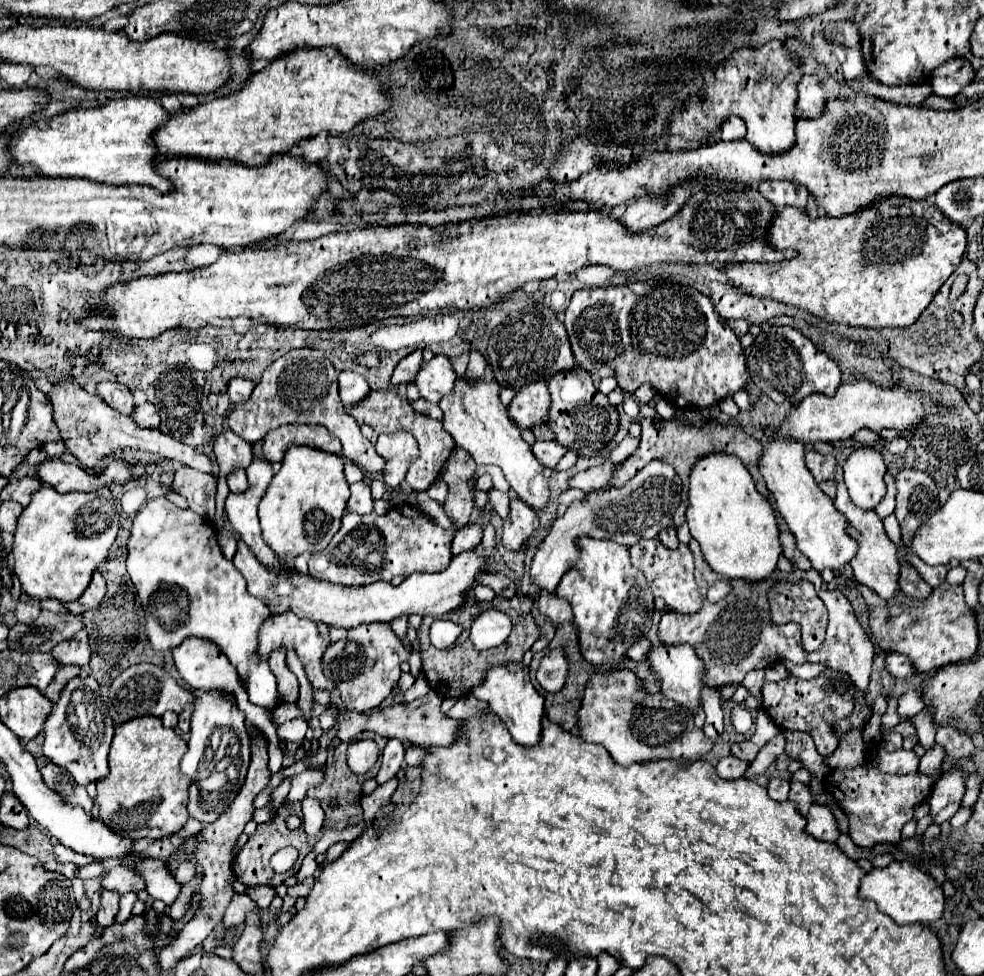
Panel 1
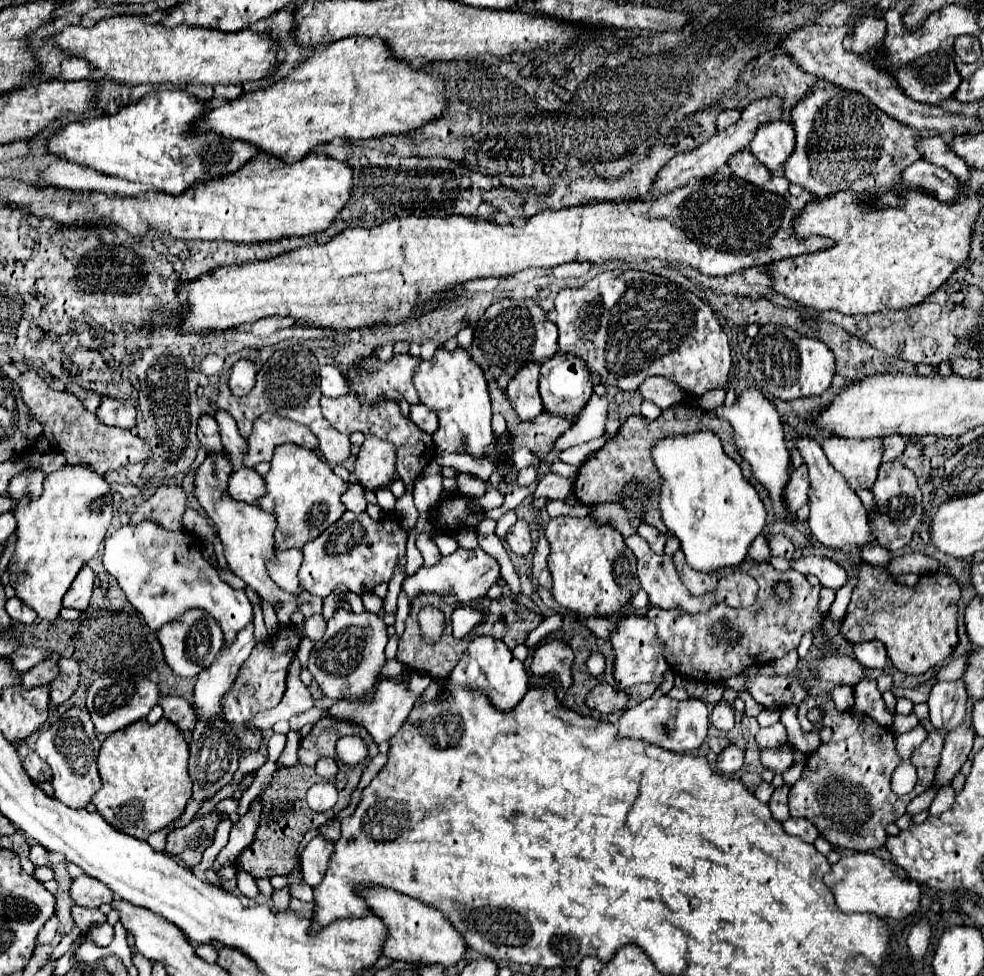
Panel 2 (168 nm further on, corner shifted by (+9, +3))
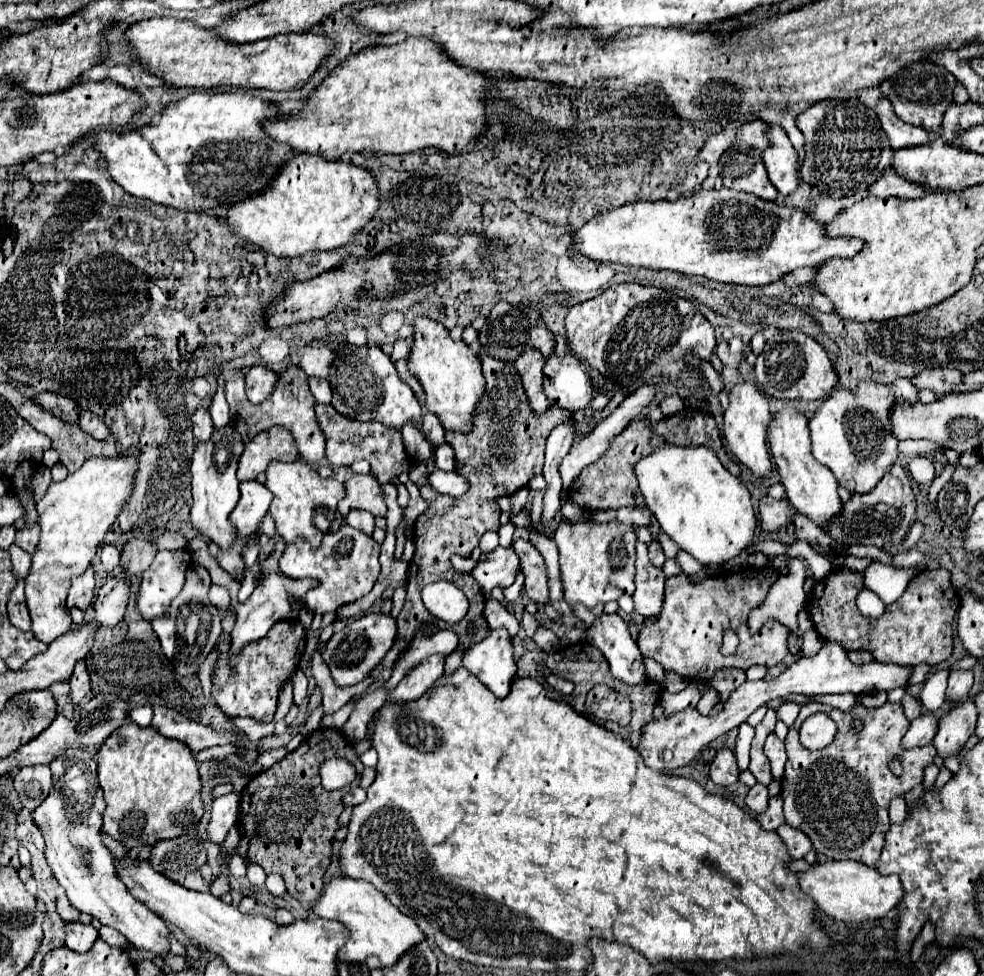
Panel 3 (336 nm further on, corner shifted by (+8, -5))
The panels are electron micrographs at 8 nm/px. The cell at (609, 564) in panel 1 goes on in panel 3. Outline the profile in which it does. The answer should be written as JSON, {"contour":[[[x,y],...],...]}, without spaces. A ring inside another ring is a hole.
{"contour":[[[618,521],[558,525],[558,529],[554,531],[554,541],[560,549],[560,571],[566,603],[584,603],[588,609],[592,609],[596,607],[596,603],[618,601],[620,595],[634,593],[636,529],[636,525],[626,525]]]}

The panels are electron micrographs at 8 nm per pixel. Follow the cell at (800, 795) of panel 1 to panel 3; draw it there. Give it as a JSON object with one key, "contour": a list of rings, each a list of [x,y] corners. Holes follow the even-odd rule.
{"contour":[[[770,797],[768,809],[756,817],[766,831],[776,831],[780,825],[784,825],[784,813],[782,813],[782,797]]]}

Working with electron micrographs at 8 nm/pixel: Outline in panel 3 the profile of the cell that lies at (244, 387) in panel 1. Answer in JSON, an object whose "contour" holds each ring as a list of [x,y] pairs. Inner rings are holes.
{"contour":[[[256,365],[250,367],[246,371],[246,395],[252,403],[260,403],[266,397],[272,395],[272,389],[276,387],[278,381],[278,373],[264,367],[264,365]]]}

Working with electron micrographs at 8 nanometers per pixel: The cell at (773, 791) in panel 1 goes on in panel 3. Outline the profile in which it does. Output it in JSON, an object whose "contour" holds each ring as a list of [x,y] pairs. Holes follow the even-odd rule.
{"contour":[[[756,783],[750,791],[748,791],[748,795],[746,795],[746,807],[752,811],[752,813],[764,813],[766,811],[766,807],[768,807],[768,791],[766,791],[766,785],[760,785],[760,783]]]}

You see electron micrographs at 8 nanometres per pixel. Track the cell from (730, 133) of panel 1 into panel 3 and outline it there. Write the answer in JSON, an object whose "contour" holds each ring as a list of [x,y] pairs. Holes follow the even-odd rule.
{"contour":[[[756,119],[756,121],[750,121],[750,123],[744,123],[740,129],[738,129],[738,139],[750,147],[758,147],[758,149],[766,149],[770,145],[770,141],[766,139],[766,133],[768,133],[770,125],[762,119]]]}

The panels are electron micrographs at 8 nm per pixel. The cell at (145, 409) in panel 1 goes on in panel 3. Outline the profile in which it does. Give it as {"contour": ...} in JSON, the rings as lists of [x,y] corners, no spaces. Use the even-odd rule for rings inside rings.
{"contour":[[[80,413],[78,423],[80,423],[80,429],[84,429],[84,433],[88,433],[90,437],[106,439],[110,435],[110,431],[104,425],[104,421],[98,415],[94,415],[94,413]]]}

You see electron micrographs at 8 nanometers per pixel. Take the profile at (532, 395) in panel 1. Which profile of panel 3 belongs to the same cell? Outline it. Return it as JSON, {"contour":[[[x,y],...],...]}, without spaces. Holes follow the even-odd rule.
{"contour":[[[538,349],[524,351],[516,361],[516,369],[522,377],[530,407],[536,413],[544,413],[548,409],[548,399],[544,397],[544,389],[542,389],[542,367],[544,367],[544,363],[546,363],[546,359]]]}

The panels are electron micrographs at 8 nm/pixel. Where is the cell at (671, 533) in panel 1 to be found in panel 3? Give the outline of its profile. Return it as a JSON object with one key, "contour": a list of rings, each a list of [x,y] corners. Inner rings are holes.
{"contour":[[[654,539],[654,541],[648,545],[648,549],[650,549],[650,561],[652,561],[652,565],[654,565],[654,567],[662,567],[664,561],[666,561],[666,555],[664,555],[660,543]]]}

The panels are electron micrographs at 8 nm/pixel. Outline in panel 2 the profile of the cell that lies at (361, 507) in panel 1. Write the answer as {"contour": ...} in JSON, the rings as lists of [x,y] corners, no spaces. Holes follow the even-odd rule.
{"contour":[[[347,483],[347,491],[343,493],[343,503],[349,511],[353,513],[363,513],[367,507],[365,495],[363,495],[363,487],[359,483]]]}

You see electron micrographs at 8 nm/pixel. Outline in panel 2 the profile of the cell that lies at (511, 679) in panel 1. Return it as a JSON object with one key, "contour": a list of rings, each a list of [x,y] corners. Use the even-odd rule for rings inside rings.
{"contour":[[[475,637],[457,667],[449,675],[449,685],[453,687],[467,687],[467,689],[479,689],[483,695],[491,701],[491,705],[499,711],[509,713],[519,705],[519,701],[525,697],[529,685],[527,685],[527,673],[523,669],[523,663],[513,657],[513,653],[507,649],[507,645],[493,637]]]}

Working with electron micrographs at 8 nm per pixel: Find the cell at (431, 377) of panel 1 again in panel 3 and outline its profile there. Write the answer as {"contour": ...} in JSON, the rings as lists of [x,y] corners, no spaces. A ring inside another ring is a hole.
{"contour":[[[344,345],[336,349],[332,369],[328,375],[332,385],[332,407],[344,417],[356,421],[378,421],[384,427],[402,429],[408,421],[418,425],[422,407],[416,401],[412,389],[400,379],[392,359],[376,345]]]}

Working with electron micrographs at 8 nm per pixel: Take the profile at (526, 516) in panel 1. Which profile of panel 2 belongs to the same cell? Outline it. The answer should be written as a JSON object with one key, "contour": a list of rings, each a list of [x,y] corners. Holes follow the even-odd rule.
{"contour":[[[517,519],[517,523],[509,529],[505,543],[509,549],[517,555],[527,555],[531,549],[531,535],[529,535],[529,523],[525,519]]]}

